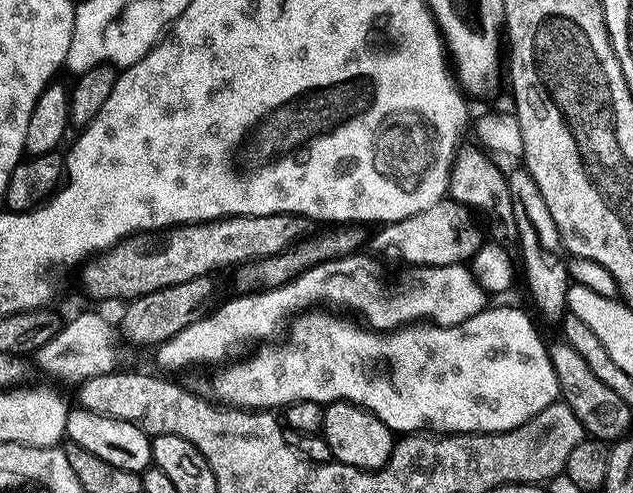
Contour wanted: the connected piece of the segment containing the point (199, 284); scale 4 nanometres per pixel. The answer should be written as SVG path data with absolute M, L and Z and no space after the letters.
M212 277L191 280L187 284L175 284L175 288L163 288L159 292L151 292L142 298L132 299L121 318L120 329L137 346L156 348L170 342L175 336L182 334L196 322L209 317L218 305L217 286Z

